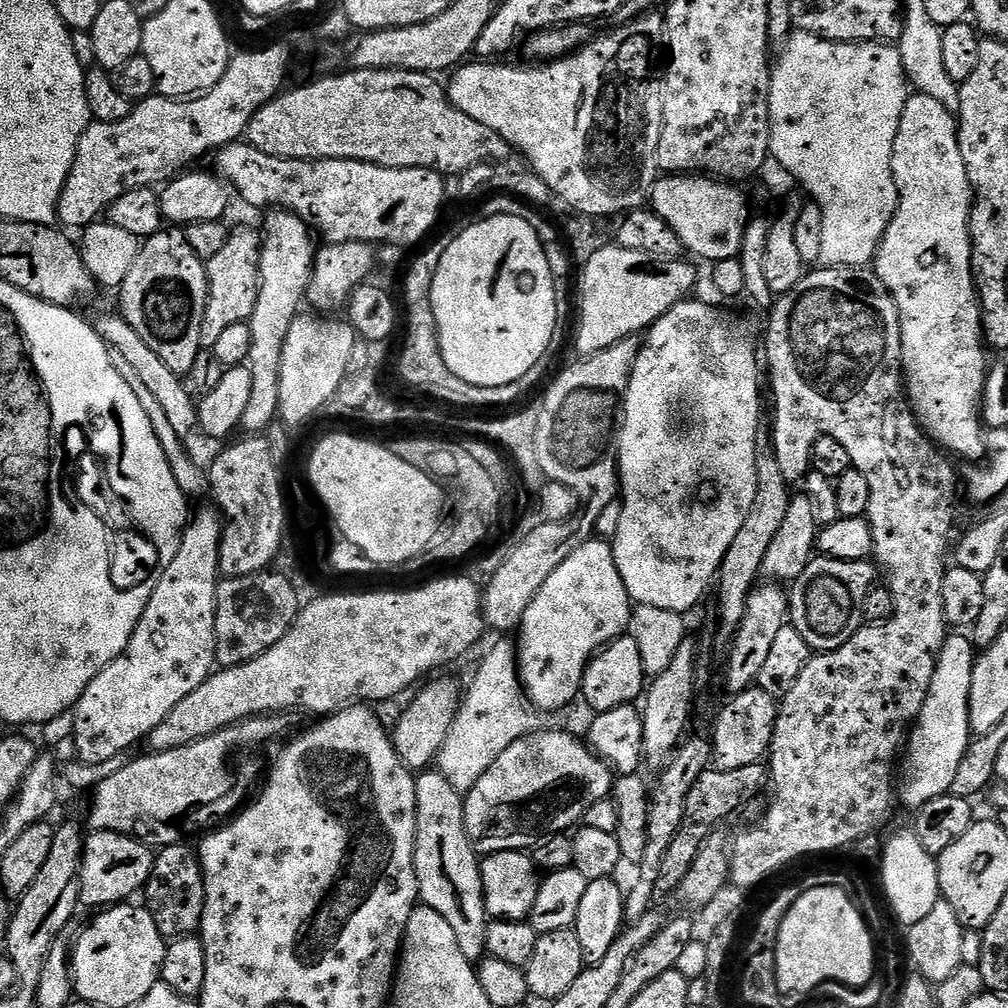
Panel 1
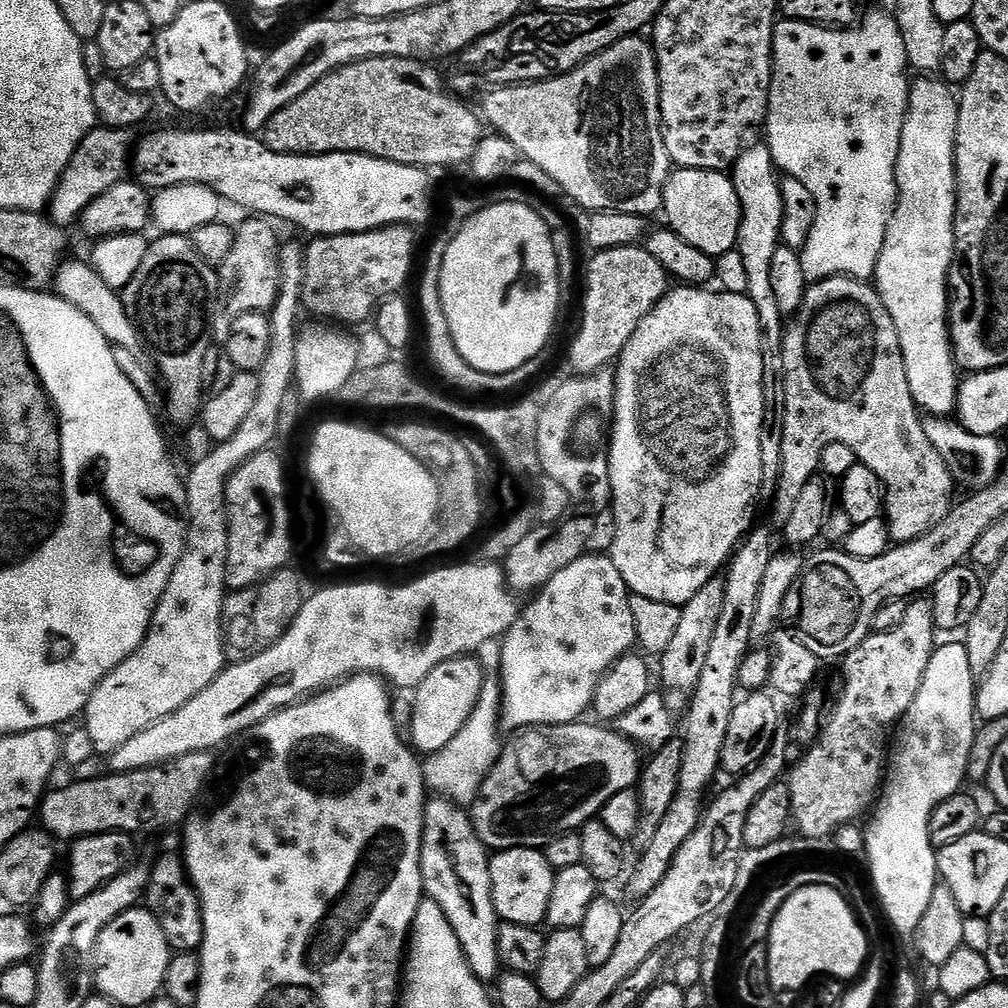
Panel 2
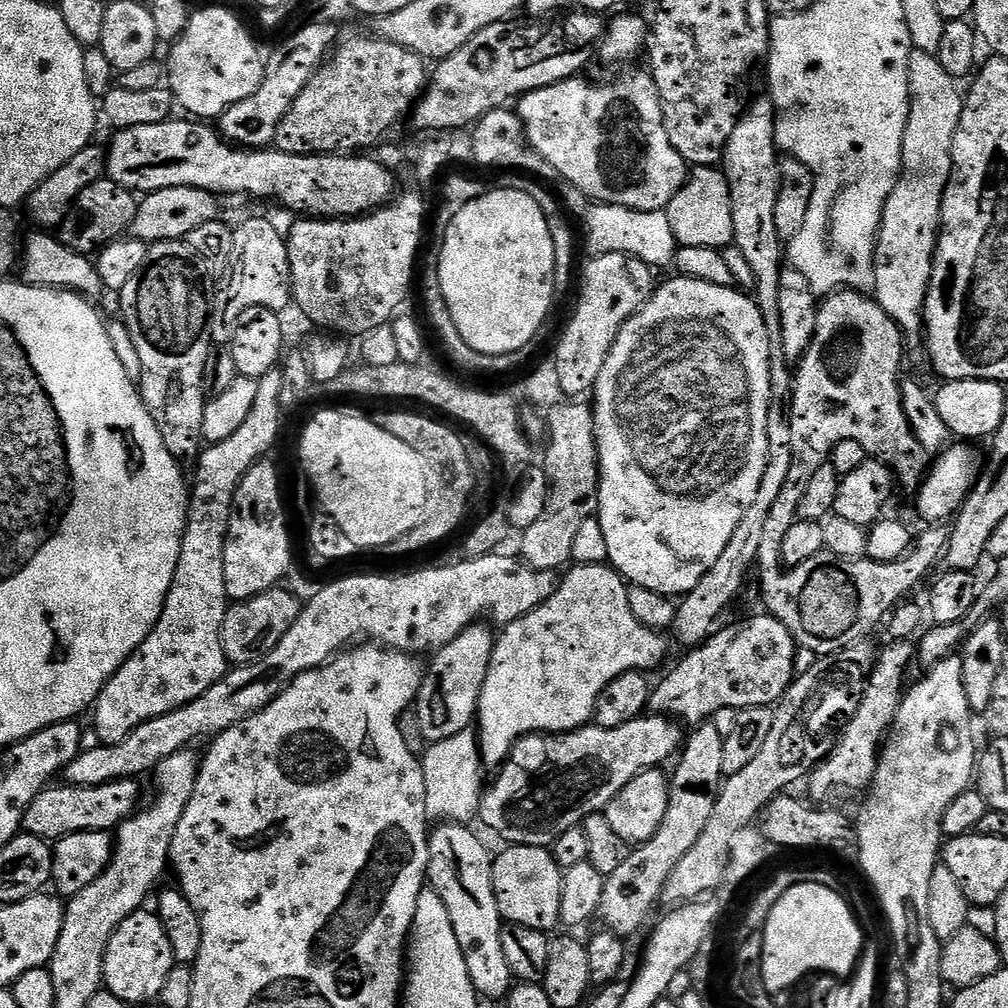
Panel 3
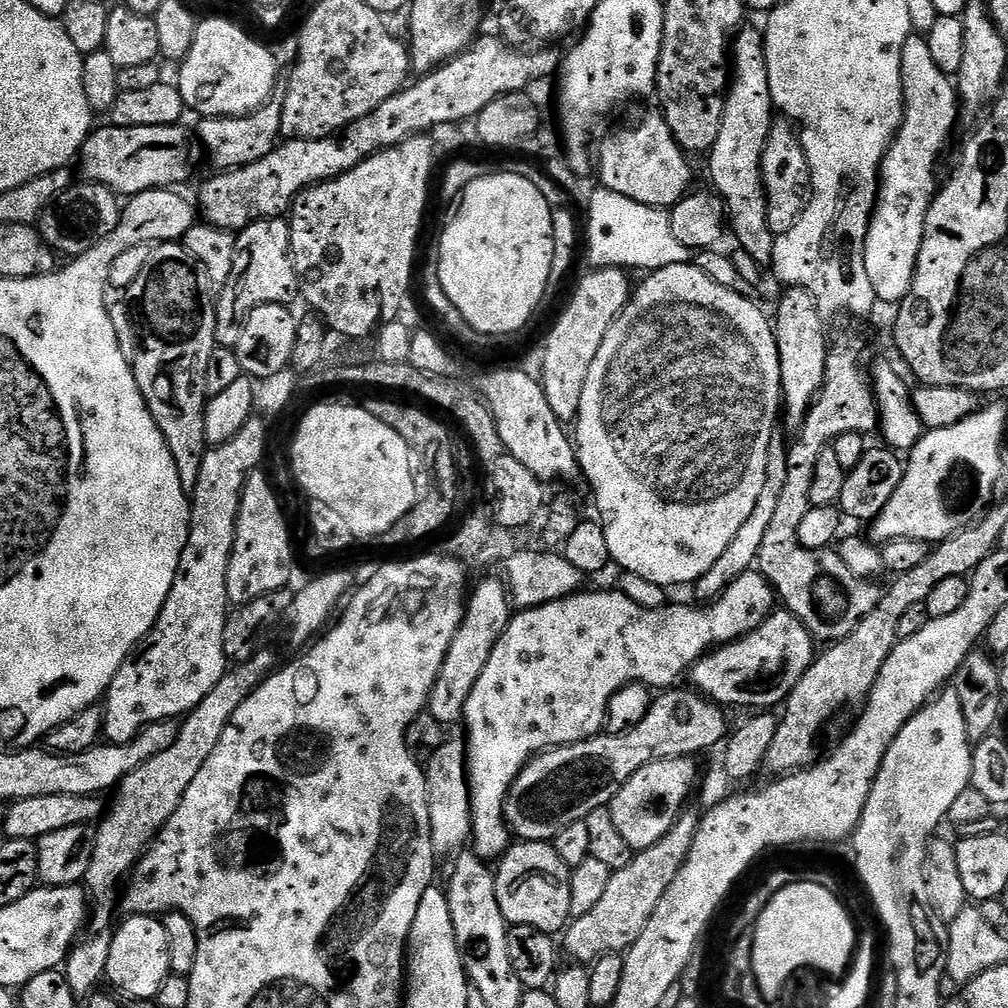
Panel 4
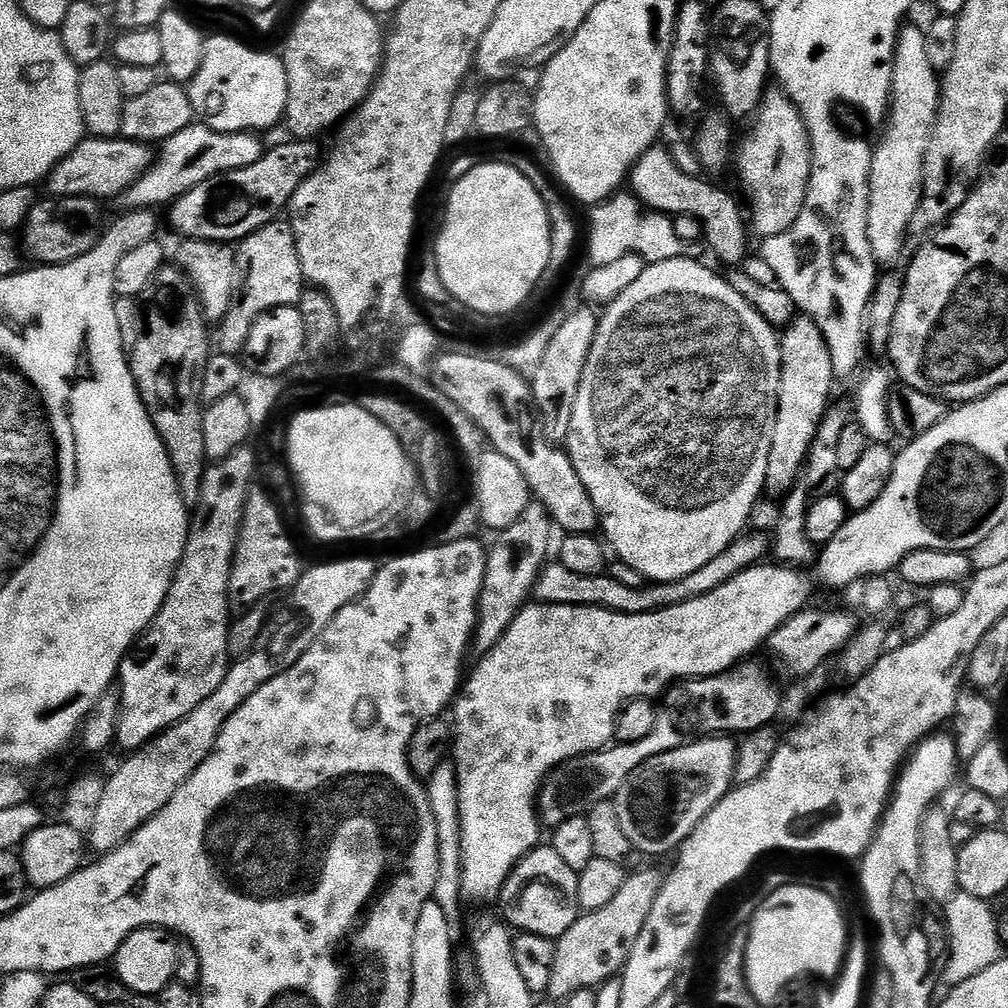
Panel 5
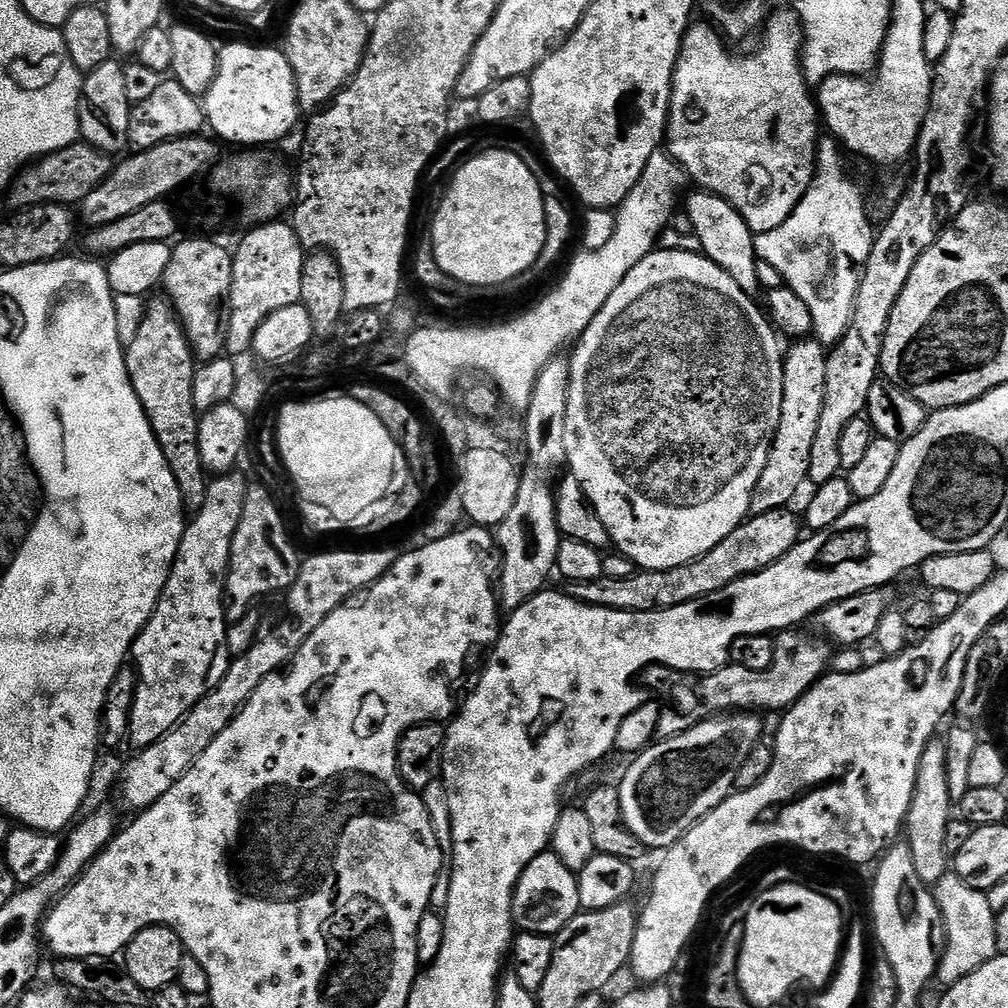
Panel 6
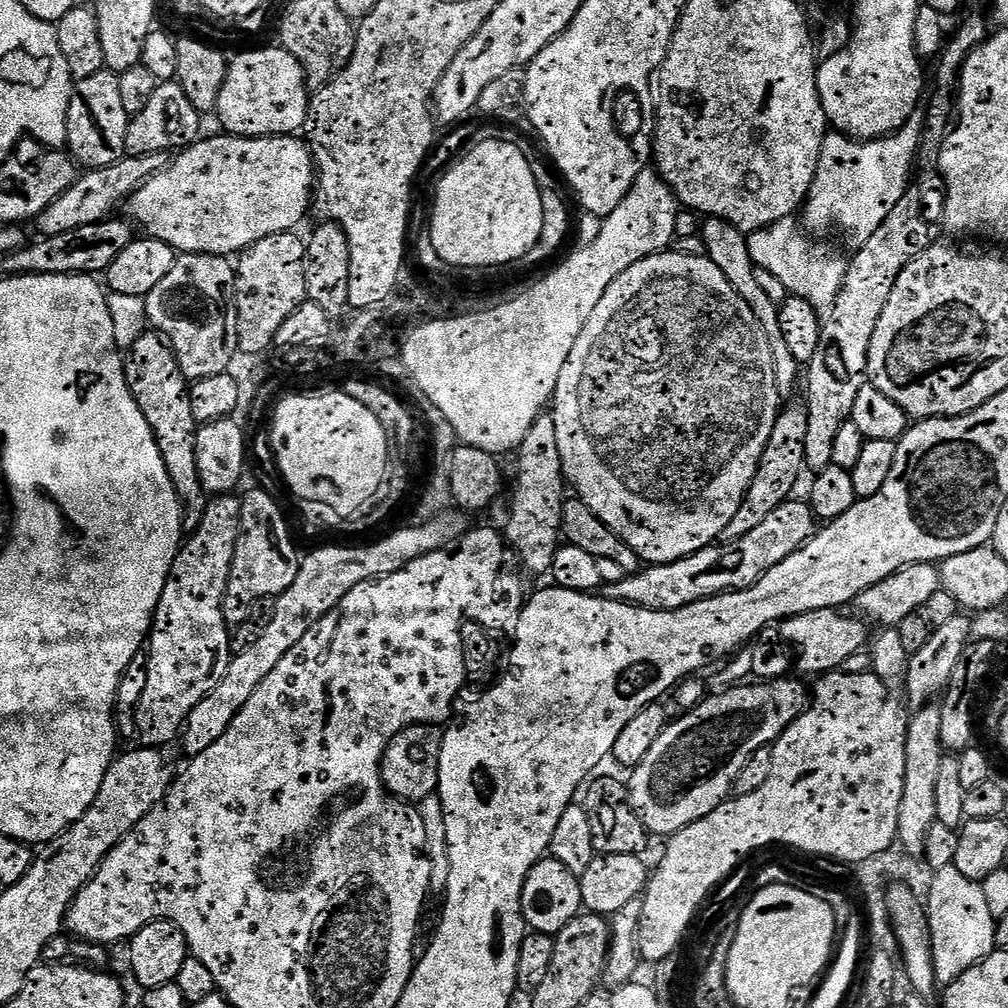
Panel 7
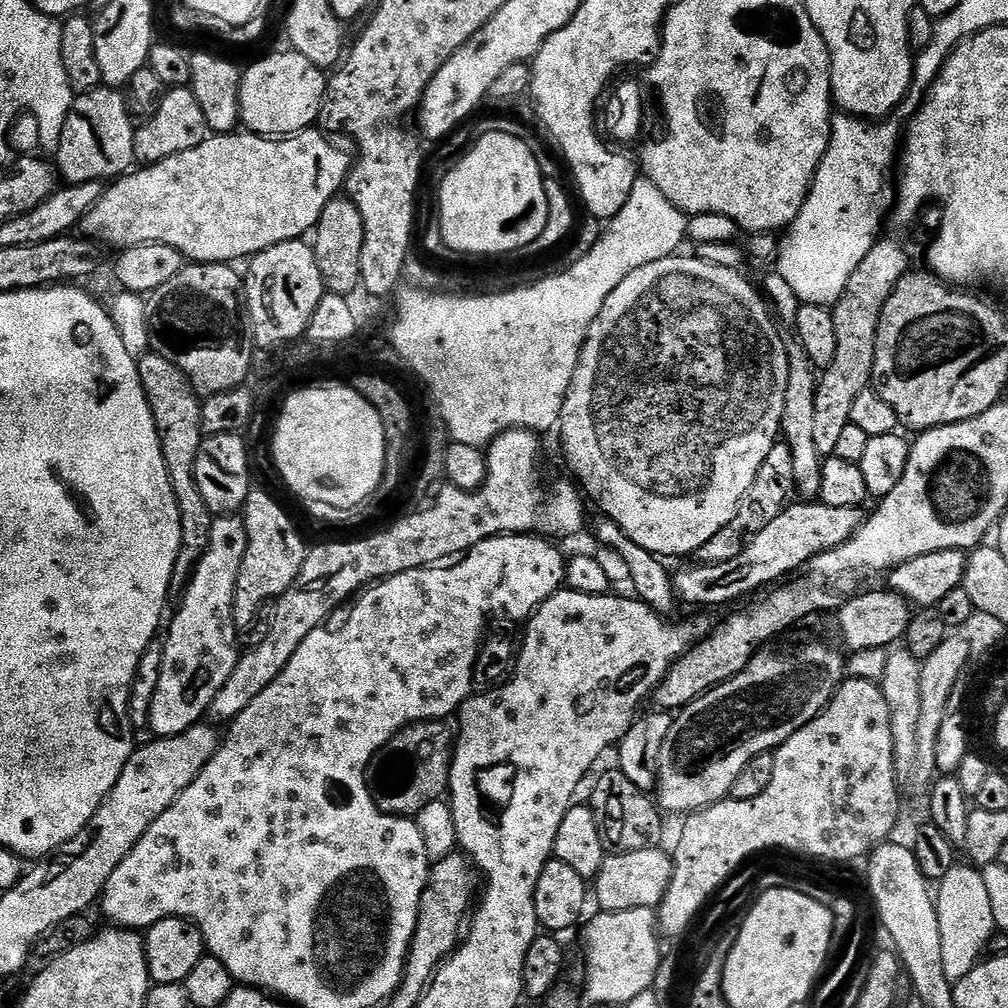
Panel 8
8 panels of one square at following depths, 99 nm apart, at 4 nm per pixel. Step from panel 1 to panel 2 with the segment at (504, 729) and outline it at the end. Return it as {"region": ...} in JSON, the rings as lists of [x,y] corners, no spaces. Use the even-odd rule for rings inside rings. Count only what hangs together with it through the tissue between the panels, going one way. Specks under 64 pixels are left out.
{"region":[[[485,679],[480,697],[472,713],[466,718],[466,724],[442,746],[442,750],[431,753],[423,761],[424,782],[429,789],[432,788],[437,797],[453,800],[461,806],[470,806],[476,800],[484,777],[496,765],[502,751],[502,725],[500,722],[500,702],[502,693],[499,683],[495,679]]]}

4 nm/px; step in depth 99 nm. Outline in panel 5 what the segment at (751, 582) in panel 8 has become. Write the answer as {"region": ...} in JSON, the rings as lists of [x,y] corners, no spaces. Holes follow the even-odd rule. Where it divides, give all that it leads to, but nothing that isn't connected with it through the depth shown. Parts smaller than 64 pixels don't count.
{"region":[[[745,531],[733,544],[726,546],[726,550],[722,550],[722,554],[718,554],[718,558],[713,558],[711,562],[706,562],[706,566],[694,570],[694,574],[686,574],[686,578],[678,578],[674,582],[665,584],[648,582],[640,588],[623,585],[609,574],[583,576],[575,572],[569,564],[549,562],[544,565],[539,578],[536,579],[534,596],[541,604],[582,604],[632,614],[657,612],[663,608],[685,604],[686,601],[698,598],[702,594],[710,594],[710,590],[718,590],[718,586],[730,582],[730,578],[734,578],[742,570],[761,563],[767,557],[764,556],[767,552],[769,555],[769,537],[767,540],[762,533],[752,531]]]}

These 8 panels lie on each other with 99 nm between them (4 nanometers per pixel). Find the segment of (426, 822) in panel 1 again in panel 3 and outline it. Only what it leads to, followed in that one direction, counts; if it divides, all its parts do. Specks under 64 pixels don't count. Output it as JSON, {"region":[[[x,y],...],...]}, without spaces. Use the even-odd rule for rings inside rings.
{"region":[[[451,822],[431,829],[426,880],[438,898],[446,902],[446,914],[450,914],[450,922],[454,922],[454,934],[458,934],[458,946],[462,946],[466,970],[477,993],[485,1001],[503,1001],[512,989],[514,977],[510,966],[506,966],[506,954],[502,954],[502,921],[492,881],[494,856],[488,853],[487,846],[472,830],[471,827]]]}

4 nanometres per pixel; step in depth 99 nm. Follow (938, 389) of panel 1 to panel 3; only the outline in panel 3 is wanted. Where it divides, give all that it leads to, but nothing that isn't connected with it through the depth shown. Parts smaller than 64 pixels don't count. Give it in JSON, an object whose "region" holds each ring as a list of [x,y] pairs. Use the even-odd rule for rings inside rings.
{"region":[[[913,51],[908,62],[908,89],[912,95],[910,118],[904,131],[904,159],[902,171],[896,180],[892,193],[884,207],[880,219],[879,236],[876,239],[876,287],[874,299],[886,310],[905,337],[919,337],[922,332],[922,309],[928,293],[928,283],[932,277],[932,259],[936,253],[936,238],[940,234],[940,211],[942,198],[952,173],[952,143],[954,130],[958,130],[958,122],[962,118],[964,96],[958,89],[957,81],[952,79],[946,70],[930,52]]]}

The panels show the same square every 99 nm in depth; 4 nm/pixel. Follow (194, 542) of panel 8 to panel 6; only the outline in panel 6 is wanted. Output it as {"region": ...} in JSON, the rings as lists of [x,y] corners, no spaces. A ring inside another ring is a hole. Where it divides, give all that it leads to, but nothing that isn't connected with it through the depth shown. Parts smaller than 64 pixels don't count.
{"region":[[[171,299],[147,301],[142,326],[138,326],[134,342],[126,345],[124,361],[134,394],[138,394],[138,402],[142,402],[142,410],[158,438],[158,446],[162,446],[162,454],[166,454],[166,462],[178,482],[185,509],[200,508],[210,476],[198,450],[200,421],[194,406],[194,374],[198,361]]]}

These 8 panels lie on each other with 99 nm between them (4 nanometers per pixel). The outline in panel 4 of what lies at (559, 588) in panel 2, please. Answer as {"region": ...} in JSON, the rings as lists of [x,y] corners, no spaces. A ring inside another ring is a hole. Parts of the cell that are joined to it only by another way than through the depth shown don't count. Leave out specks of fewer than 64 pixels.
{"region":[[[758,570],[742,574],[734,582],[730,582],[728,589],[716,600],[701,603],[699,606],[695,603],[692,603],[692,605],[668,602],[661,608],[641,608],[637,602],[632,601],[624,592],[619,590],[613,590],[613,592],[588,591],[581,590],[574,596],[567,596],[565,600],[559,600],[558,602],[550,602],[546,606],[525,608],[517,611],[513,615],[512,621],[506,626],[502,638],[498,638],[498,646],[494,646],[494,654],[490,654],[490,662],[486,662],[486,670],[482,670],[478,682],[474,682],[474,690],[470,690],[470,698],[466,702],[466,710],[462,721],[463,727],[468,727],[468,736],[466,735],[468,745],[468,789],[472,799],[472,835],[470,840],[473,845],[476,843],[474,845],[476,855],[485,862],[495,861],[503,856],[510,847],[510,839],[508,840],[510,829],[504,819],[504,803],[508,797],[508,791],[510,791],[512,784],[518,778],[518,774],[531,762],[533,756],[546,752],[549,748],[561,748],[563,744],[577,744],[590,739],[592,736],[601,735],[608,703],[610,698],[614,698],[614,694],[619,688],[624,688],[628,684],[639,683],[646,684],[653,690],[667,690],[673,687],[679,681],[676,679],[683,672],[685,675],[692,665],[701,656],[711,652],[714,646],[728,644],[740,636],[750,634],[750,630],[754,630],[767,616],[772,615],[774,605],[778,600],[776,593],[772,591],[772,585]]]}

